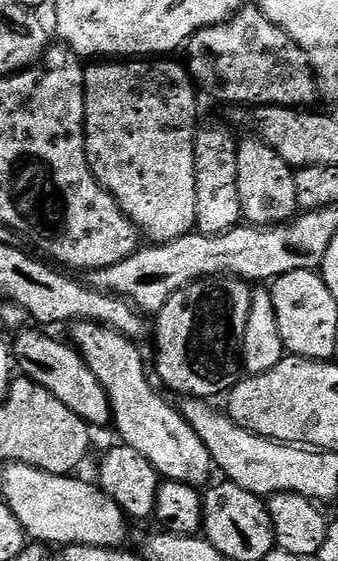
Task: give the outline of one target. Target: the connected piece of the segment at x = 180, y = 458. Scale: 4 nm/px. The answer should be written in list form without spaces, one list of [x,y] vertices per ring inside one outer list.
[[[76,321],[76,322],[73,322],[72,329],[74,329],[74,341],[75,341],[75,342],[73,341],[73,344],[76,346],[78,352],[82,354],[82,357],[84,358],[84,360],[88,363],[88,367],[96,375],[96,379],[100,379],[100,383],[104,386],[104,388],[106,388],[106,394],[108,395],[108,399],[110,400],[110,411],[112,414],[112,425],[113,425],[113,428],[115,428],[115,427],[118,428],[118,433],[120,436],[122,436],[122,437],[119,437],[121,444],[127,445],[128,447],[132,447],[132,451],[140,451],[140,455],[144,455],[144,459],[148,459],[148,463],[152,463],[152,467],[156,467],[156,471],[158,472],[158,476],[165,479],[165,480],[175,481],[176,483],[188,483],[189,485],[196,485],[199,487],[209,486],[211,484],[211,481],[212,481],[212,478],[210,478],[210,476],[212,476],[213,473],[216,473],[216,466],[215,466],[214,460],[212,459],[212,455],[208,451],[208,447],[204,447],[204,439],[200,439],[200,435],[196,435],[196,431],[194,430],[194,428],[192,426],[190,426],[190,424],[188,424],[188,422],[186,422],[185,419],[182,418],[182,414],[178,412],[177,408],[175,408],[175,406],[173,404],[169,405],[169,403],[166,402],[165,399],[162,398],[161,395],[158,394],[156,390],[154,390],[155,382],[152,380],[152,377],[151,377],[152,382],[150,382],[150,377],[148,374],[146,374],[146,365],[144,362],[142,362],[142,353],[140,350],[138,350],[139,346],[137,344],[135,344],[135,342],[131,341],[130,338],[124,336],[123,333],[118,333],[115,329],[110,329],[106,325],[101,325],[100,323],[96,323],[95,321]]]

